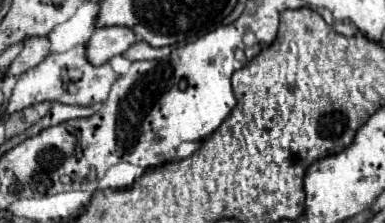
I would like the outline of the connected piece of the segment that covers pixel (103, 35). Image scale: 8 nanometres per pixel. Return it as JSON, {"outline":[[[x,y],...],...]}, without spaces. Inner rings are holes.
{"outline":[[[99,27],[87,43],[87,59],[91,59],[95,65],[103,65],[111,57],[125,53],[135,41],[137,37],[129,27]]]}

